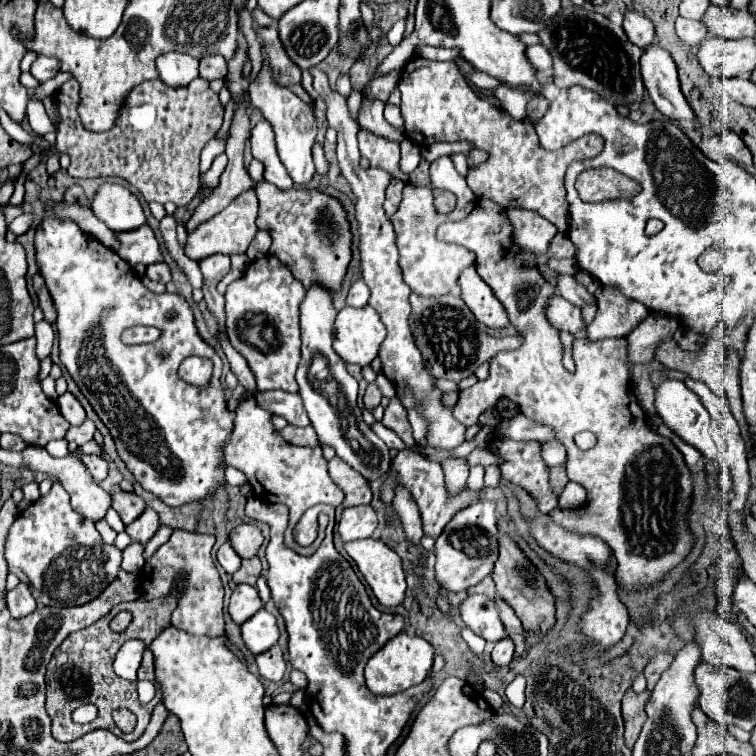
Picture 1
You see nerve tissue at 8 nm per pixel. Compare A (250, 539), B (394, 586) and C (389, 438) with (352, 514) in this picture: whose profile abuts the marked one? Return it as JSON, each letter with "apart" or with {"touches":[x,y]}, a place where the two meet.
{"A":"apart","B":{"touches":[357,539]},"C":"apart"}

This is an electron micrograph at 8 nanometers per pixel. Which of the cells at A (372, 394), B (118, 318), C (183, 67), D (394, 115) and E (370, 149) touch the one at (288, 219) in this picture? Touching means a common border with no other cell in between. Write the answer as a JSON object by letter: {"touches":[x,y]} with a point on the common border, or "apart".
{"A":"apart","B":"apart","C":"apart","D":"apart","E":"apart"}

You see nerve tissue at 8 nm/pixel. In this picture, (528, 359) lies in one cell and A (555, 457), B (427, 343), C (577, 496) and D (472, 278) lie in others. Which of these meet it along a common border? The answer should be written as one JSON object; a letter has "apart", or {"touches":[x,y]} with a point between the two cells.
{"A":{"touches":[565,449]},"B":{"touches":[510,350]},"C":{"touches":[583,502]},"D":{"touches":[496,297]}}

